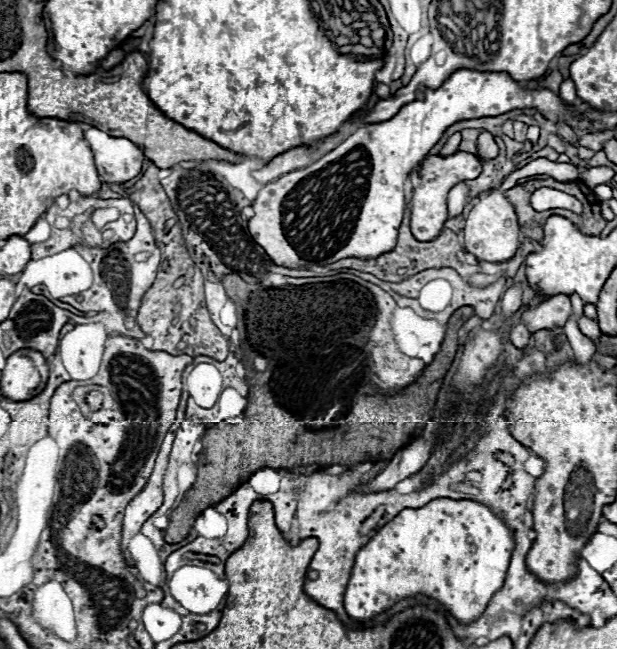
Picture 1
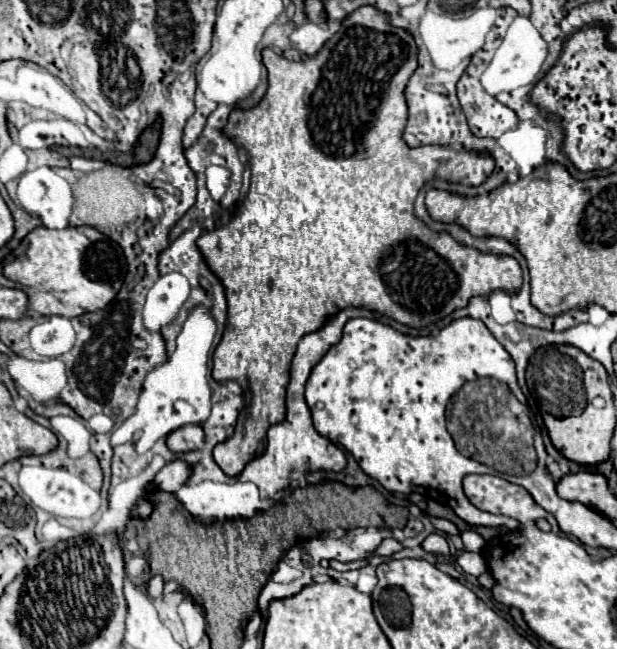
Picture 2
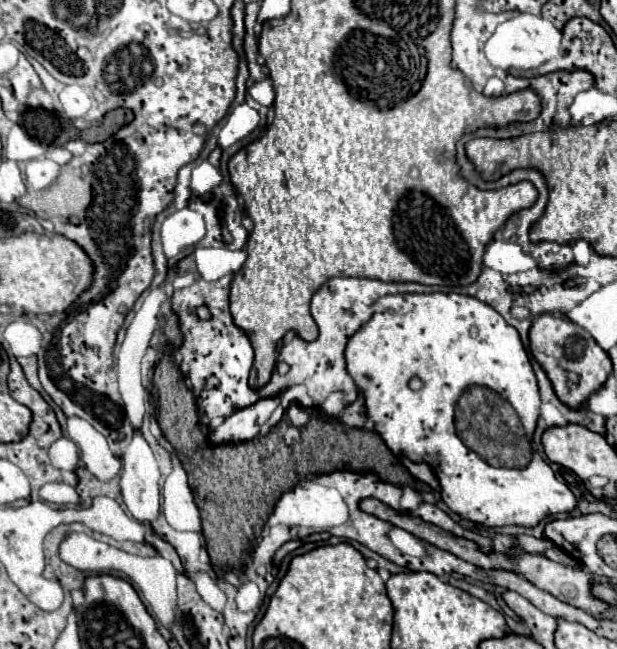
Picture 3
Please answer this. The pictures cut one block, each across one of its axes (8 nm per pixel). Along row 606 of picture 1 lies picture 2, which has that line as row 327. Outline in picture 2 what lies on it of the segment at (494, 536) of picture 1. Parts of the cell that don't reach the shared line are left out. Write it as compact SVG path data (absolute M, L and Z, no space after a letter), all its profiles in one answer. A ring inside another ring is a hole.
M354 318L346 322L342 340L334 348L330 348L328 354L312 368L306 382L306 402L312 412L316 432L334 444L344 446L356 458L358 466L368 476L376 478L388 492L404 496L410 496L414 492L422 494L450 506L464 522L474 526L506 526L510 530L518 530L520 524L514 518L482 512L468 502L462 492L462 478L474 472L496 474L496 470L462 456L446 430L444 412L450 396L460 390L464 382L482 376L490 376L508 384L512 394L522 404L526 404L526 396L516 382L516 370L510 354L502 348L502 344L498 344L498 340L494 340L490 330L480 320L460 318L442 328L436 336L412 338L398 334L394 328L384 326L376 320Z

